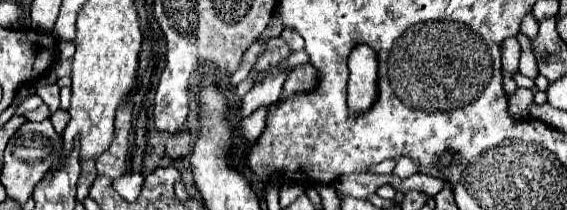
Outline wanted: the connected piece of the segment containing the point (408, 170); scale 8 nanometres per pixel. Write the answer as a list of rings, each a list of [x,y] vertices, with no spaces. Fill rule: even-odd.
[[[409,157],[399,159],[399,161],[397,161],[397,165],[395,165],[395,169],[393,169],[393,175],[395,175],[395,177],[399,177],[399,179],[411,177],[411,175],[415,175],[415,173],[417,173],[417,165],[415,165],[415,163],[413,163],[413,159],[409,159]]]

